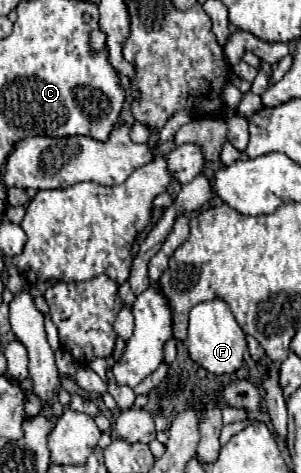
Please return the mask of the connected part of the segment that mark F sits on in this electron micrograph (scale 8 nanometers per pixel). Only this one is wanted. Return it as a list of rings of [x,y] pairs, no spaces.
[[[212,299],[212,301],[198,303],[190,311],[186,345],[192,361],[196,361],[200,367],[204,367],[214,375],[224,375],[224,373],[234,373],[242,367],[244,353],[246,353],[246,335],[236,323],[230,307],[222,299]]]

